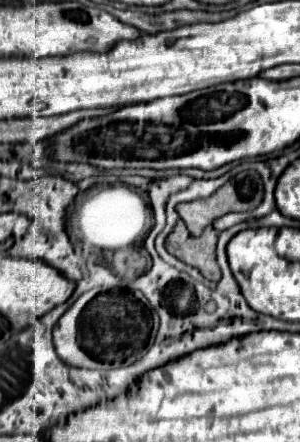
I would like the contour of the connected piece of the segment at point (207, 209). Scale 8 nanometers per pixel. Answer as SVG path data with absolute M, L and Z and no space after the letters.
M241 171L229 183L225 183L217 193L213 193L211 197L177 205L177 213L185 221L189 233L193 237L197 237L215 219L219 219L219 217L223 217L227 213L233 213L233 211L253 211L261 201L263 201L263 181L261 181L261 175L257 171Z

